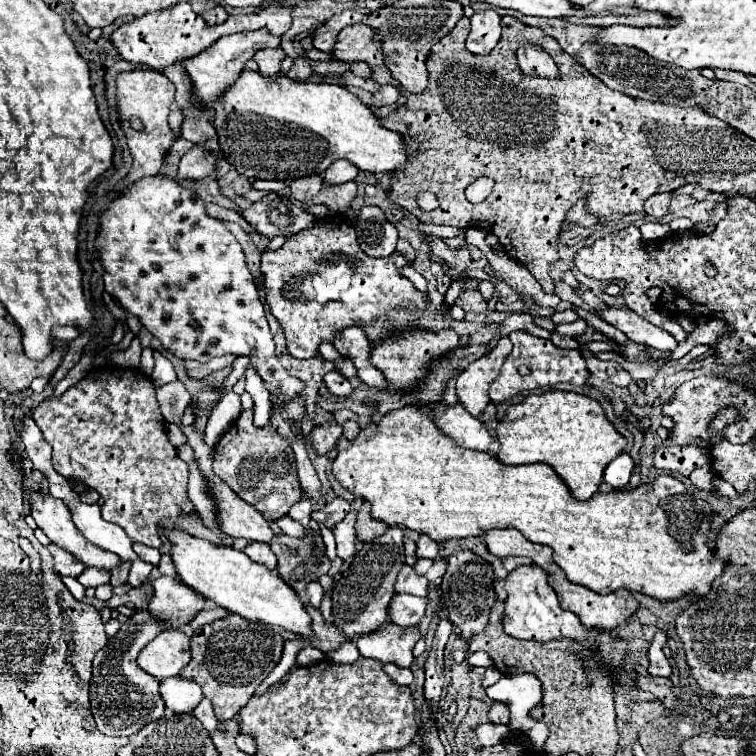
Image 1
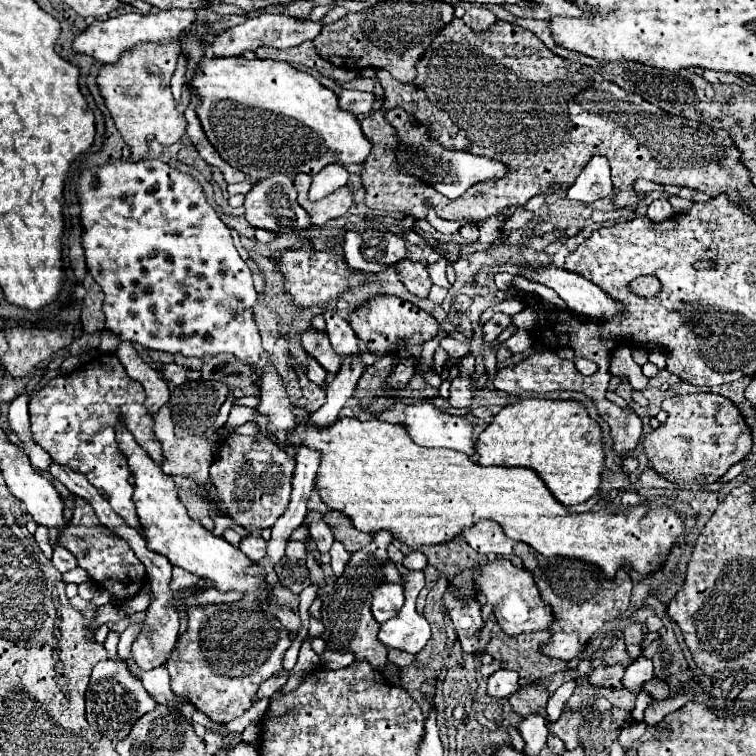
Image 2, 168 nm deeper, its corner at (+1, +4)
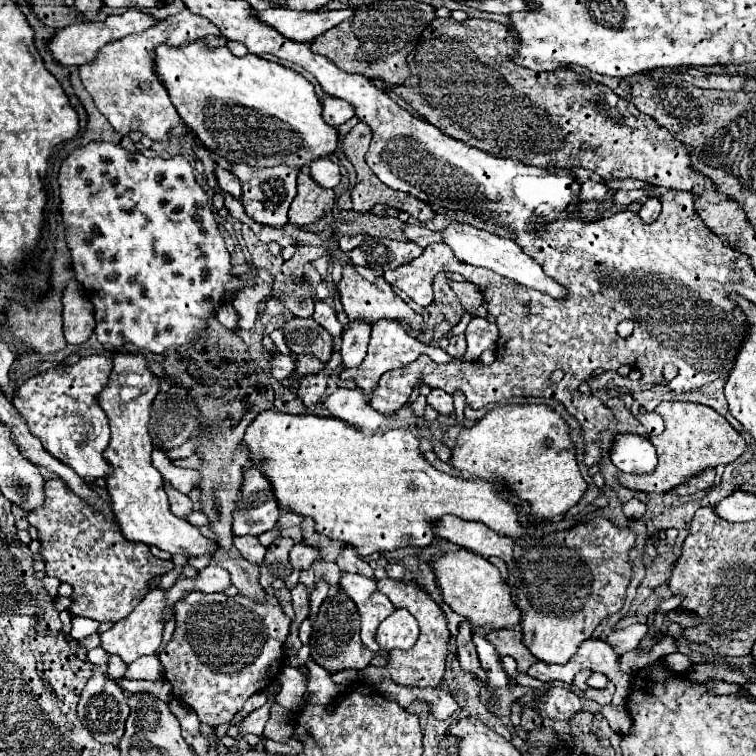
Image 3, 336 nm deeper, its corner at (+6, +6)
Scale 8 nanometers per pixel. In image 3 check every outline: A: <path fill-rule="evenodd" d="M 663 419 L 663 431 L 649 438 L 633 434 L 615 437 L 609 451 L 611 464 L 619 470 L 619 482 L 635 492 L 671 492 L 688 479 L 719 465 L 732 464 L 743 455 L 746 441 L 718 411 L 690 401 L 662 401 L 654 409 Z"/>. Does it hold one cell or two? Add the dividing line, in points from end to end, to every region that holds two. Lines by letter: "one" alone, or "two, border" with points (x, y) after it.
A: two, border (649, 438), (648, 440), (656, 453), (654, 468), (646, 473), (619, 472)

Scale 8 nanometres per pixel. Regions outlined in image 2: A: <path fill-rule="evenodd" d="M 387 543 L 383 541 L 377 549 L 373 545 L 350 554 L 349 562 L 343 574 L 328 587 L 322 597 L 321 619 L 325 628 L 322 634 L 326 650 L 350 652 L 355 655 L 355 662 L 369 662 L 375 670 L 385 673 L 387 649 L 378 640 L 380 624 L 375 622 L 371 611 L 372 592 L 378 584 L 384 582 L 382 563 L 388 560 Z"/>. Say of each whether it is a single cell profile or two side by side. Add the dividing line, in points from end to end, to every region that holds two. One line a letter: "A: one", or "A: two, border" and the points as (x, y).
A: one

